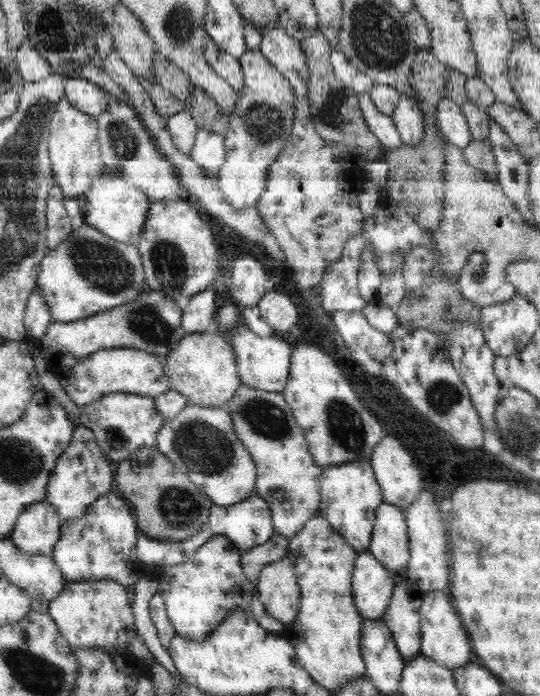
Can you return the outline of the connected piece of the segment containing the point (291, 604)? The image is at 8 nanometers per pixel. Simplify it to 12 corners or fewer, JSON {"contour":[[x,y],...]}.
{"contour":[[290,559],[266,564],[255,588],[267,613],[296,620],[300,589]]}

